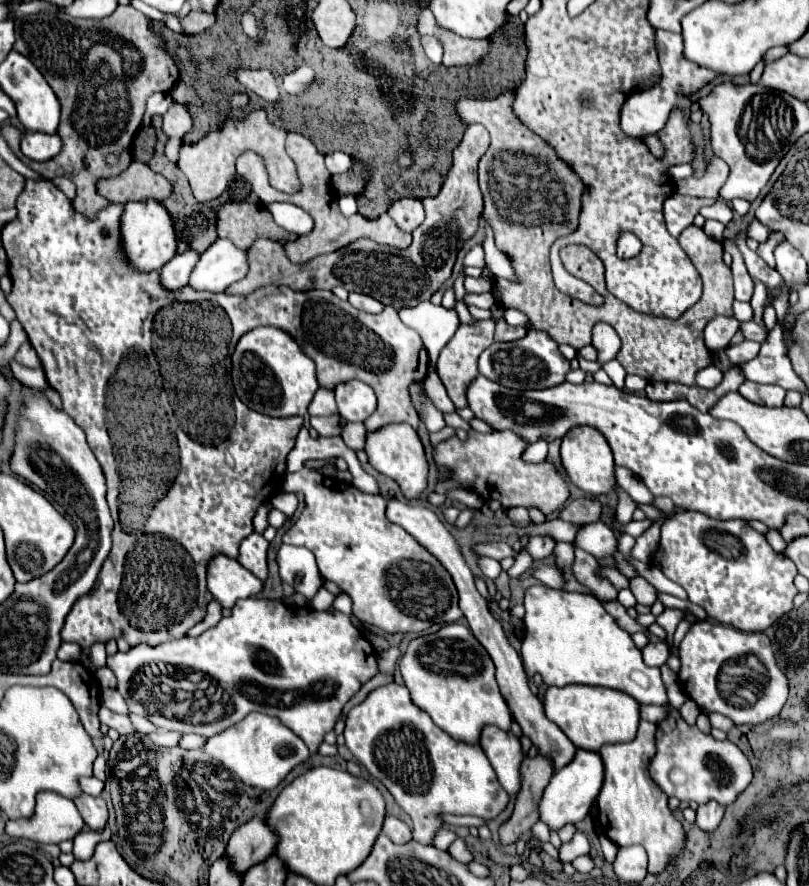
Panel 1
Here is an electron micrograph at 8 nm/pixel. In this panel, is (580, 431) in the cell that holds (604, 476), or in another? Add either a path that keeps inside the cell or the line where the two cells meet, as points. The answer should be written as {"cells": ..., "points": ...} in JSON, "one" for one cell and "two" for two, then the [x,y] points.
{"cells":"one","points":[[593,453]]}

